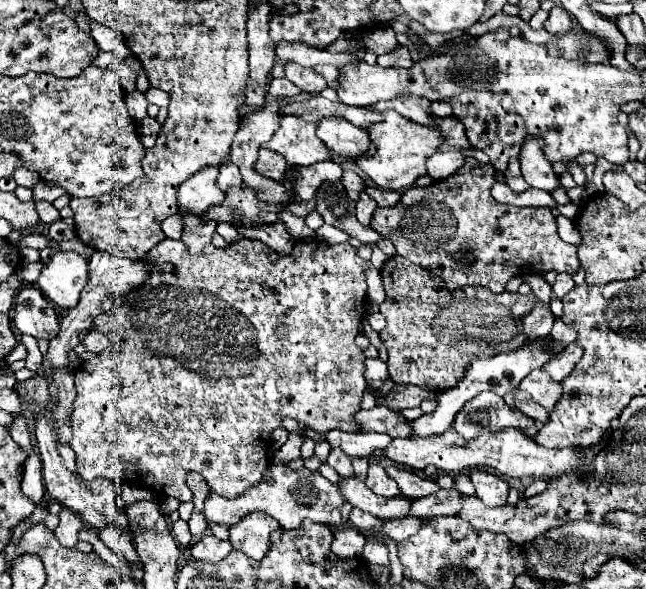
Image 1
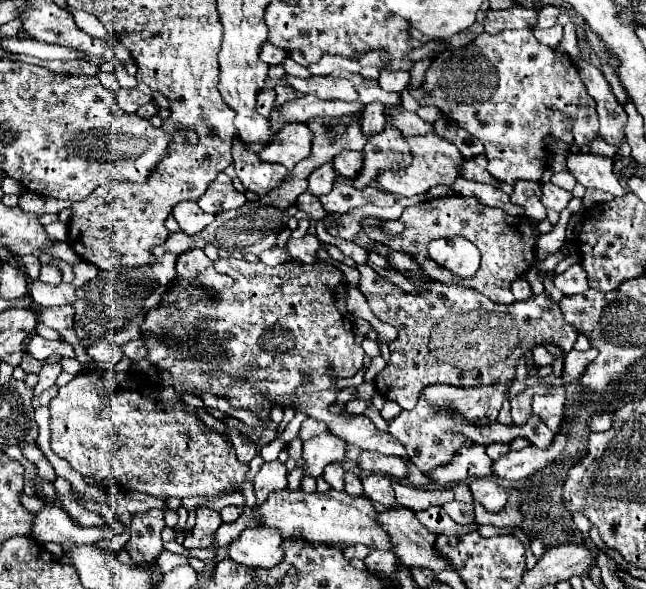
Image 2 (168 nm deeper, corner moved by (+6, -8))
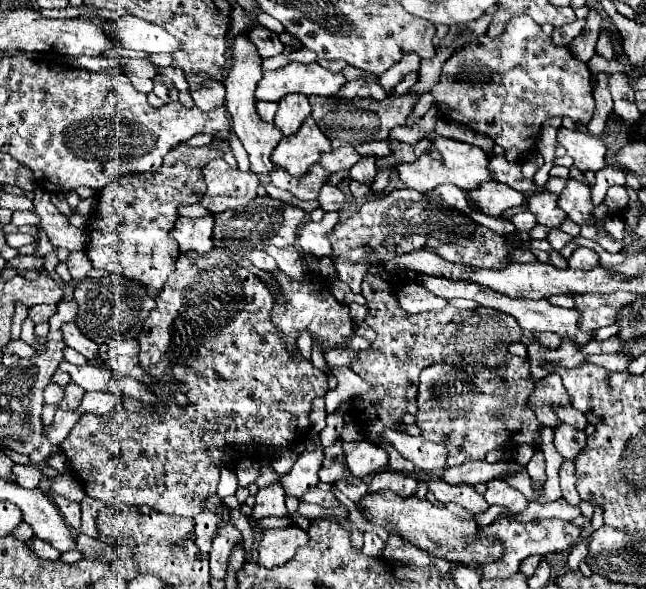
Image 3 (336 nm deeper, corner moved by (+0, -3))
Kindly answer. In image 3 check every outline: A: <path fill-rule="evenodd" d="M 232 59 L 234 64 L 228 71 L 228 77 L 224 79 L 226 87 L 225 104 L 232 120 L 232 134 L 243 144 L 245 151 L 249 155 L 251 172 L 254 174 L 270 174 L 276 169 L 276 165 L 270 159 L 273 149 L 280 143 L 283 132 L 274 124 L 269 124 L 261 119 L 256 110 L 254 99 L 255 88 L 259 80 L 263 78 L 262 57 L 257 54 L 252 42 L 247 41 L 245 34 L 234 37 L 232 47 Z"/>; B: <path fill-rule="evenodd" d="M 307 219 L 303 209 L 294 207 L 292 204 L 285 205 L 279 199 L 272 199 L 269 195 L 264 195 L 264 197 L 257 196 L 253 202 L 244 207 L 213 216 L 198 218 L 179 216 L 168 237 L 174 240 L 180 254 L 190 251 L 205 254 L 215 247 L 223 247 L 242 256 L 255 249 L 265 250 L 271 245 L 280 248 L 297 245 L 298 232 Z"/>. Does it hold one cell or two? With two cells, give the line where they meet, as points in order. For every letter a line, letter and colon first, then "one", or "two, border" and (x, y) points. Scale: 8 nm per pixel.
A: one
B: two, border (215, 215), (213, 218), (213, 244), (215, 246)

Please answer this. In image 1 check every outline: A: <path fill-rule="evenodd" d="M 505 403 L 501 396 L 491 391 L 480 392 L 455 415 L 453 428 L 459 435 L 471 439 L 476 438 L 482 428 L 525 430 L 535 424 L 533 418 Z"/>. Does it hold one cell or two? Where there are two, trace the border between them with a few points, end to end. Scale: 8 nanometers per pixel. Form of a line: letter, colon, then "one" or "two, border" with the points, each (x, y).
A: one

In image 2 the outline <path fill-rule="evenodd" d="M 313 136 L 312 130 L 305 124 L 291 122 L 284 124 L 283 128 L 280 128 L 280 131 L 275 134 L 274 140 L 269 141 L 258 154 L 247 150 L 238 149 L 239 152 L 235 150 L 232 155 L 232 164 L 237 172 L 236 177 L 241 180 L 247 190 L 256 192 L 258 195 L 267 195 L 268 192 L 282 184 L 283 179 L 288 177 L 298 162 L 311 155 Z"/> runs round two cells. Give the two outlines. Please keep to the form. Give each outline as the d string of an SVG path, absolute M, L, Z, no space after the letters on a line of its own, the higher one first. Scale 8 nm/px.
M291 122L275 134L274 140L258 152L261 160L280 164L293 171L295 165L311 155L313 132L305 124Z
M241 149L238 151L235 150L232 155L236 177L247 190L256 192L258 195L267 195L282 184L283 179L290 174L284 166L261 160L254 152Z

